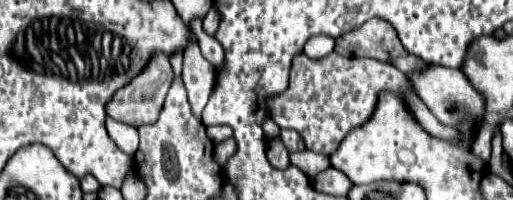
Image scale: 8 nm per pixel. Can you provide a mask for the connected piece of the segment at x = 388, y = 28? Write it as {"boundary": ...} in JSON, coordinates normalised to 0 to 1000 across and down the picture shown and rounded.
{"boundary":[[[737,85],[713,105],[702,145],[663,175],[651,255],[671,285],[725,285],[737,305],[756,305],[795,375],[834,335],[834,315],[803,285],[803,265],[795,265],[772,185],[764,125],[756,125],[756,105],[741,105]]]}

